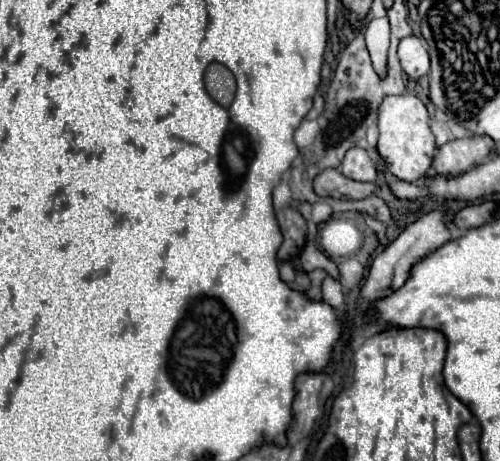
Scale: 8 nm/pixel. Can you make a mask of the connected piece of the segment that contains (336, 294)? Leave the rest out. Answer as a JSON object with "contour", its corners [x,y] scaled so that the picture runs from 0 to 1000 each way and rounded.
{"contour":[[[654,599],[646,607],[646,655],[658,659],[666,672],[678,672],[690,655],[690,638],[686,638],[686,625],[674,607],[666,607],[662,599]]]}

